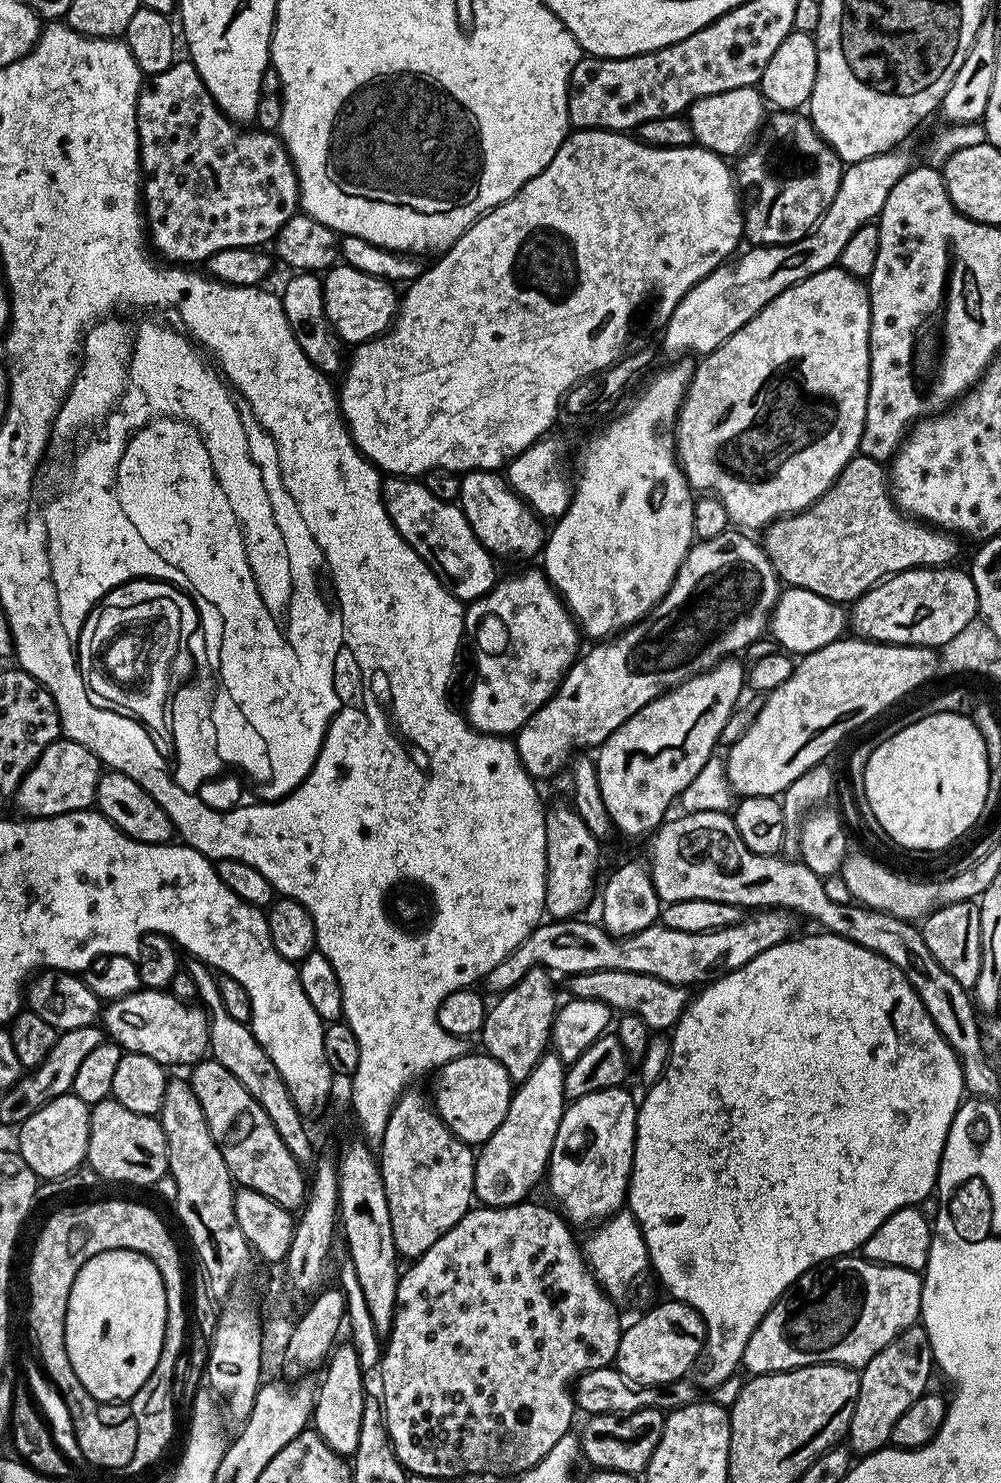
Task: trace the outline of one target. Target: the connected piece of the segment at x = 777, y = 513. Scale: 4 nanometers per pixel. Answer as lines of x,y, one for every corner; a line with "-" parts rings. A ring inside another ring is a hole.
833,266
818,274
810,274
810,278
782,290
782,294
778,294
778,298
771,300
761,312
754,314
754,318
750,318
750,322
746,322
742,330
730,334
730,338
726,338
722,346
707,353
701,359
704,361
693,367
692,381
688,384
676,419
676,458
690,487
697,493
717,496
722,506
726,506
729,521
737,529
763,530
782,516
793,516
795,512
808,508
815,500
820,500
822,494
826,494
826,490
836,481
838,474
842,474
846,462
850,462
853,456
859,453
860,439
866,422
866,398
870,386
871,325
867,283
861,277
852,276
846,270

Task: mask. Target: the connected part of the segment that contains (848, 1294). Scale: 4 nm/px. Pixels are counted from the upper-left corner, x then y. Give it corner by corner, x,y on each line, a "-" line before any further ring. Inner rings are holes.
863,1255
838,1256
808,1272
802,1273
774,1302
762,1322
746,1342
743,1371
752,1376
771,1372
789,1372
811,1364
847,1364
859,1369
870,1362
894,1337
913,1327
920,1319
922,1276
911,1268
891,1268
889,1264
873,1264

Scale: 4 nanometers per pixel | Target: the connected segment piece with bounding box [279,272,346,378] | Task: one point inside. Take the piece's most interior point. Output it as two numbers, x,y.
303,298

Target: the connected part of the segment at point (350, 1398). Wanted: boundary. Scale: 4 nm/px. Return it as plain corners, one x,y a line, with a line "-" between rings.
337,1343
326,1361
323,1372
324,1381
319,1381
316,1390
314,1430
337,1456
352,1458
355,1451
358,1450
364,1402
362,1370
359,1368
359,1356
352,1344

